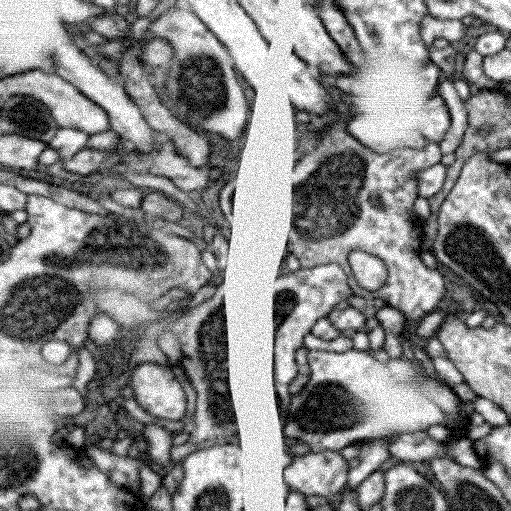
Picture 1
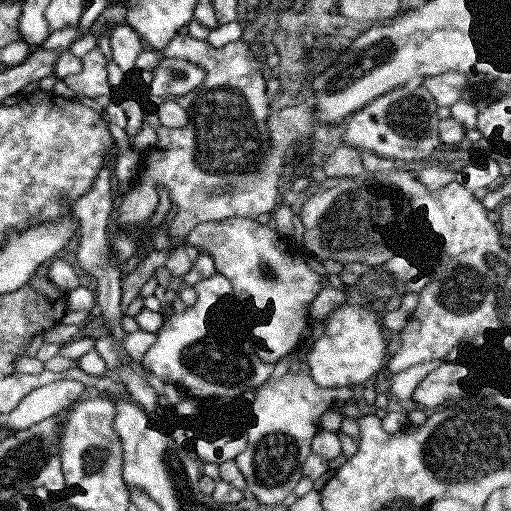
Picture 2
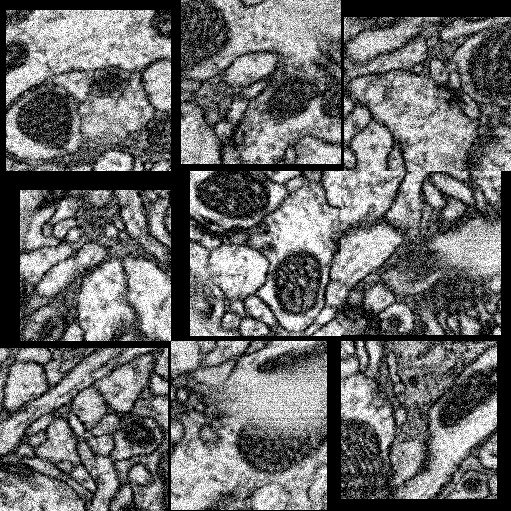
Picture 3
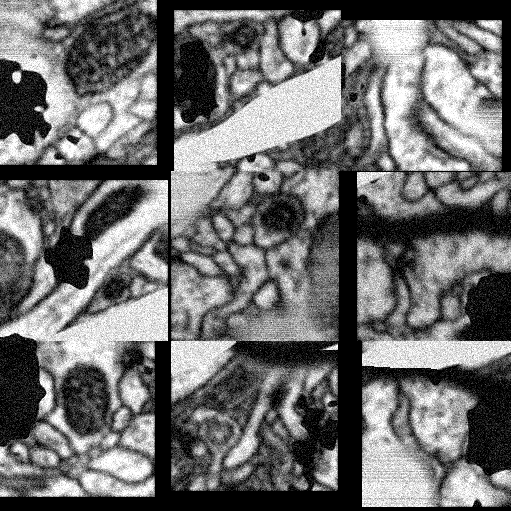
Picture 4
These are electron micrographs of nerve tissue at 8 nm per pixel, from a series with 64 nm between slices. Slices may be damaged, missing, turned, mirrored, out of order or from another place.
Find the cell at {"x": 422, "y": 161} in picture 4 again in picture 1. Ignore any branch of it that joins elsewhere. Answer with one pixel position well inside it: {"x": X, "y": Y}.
{"x": 417, "y": 510}

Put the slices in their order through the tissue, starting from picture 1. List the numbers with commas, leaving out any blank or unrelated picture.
1, 2, 3, 4

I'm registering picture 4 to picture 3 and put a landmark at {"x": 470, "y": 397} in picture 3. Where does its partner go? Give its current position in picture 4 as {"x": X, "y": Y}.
{"x": 118, "y": 210}

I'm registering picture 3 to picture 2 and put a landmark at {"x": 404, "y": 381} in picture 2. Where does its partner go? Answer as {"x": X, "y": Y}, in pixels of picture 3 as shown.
{"x": 217, "y": 371}

